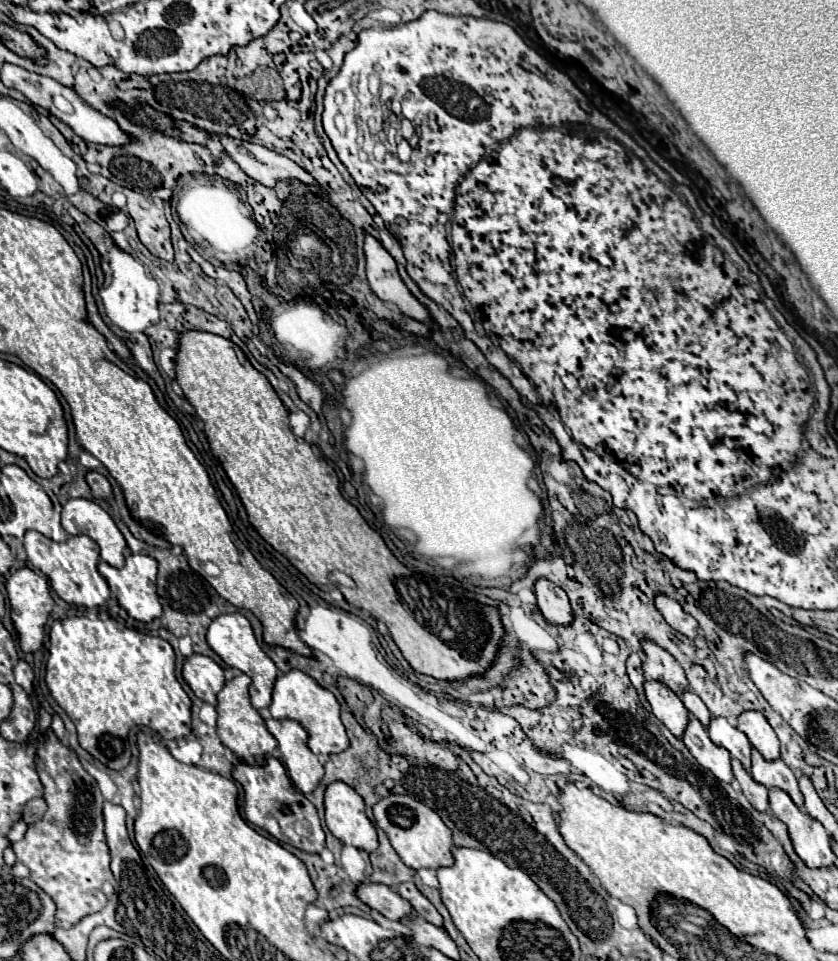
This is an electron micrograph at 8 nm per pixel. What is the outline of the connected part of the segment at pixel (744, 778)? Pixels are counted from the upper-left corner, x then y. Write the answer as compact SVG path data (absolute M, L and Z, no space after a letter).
M732 758L732 772L734 772L734 778L738 780L744 796L748 798L748 802L756 808L756 810L768 810L768 800L766 800L766 786L756 782L752 778L752 774L748 770L744 770L742 762Z

